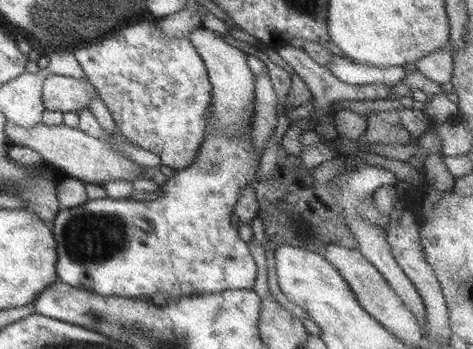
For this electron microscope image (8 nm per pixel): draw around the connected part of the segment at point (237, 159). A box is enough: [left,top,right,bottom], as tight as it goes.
[51,115,262,299]

